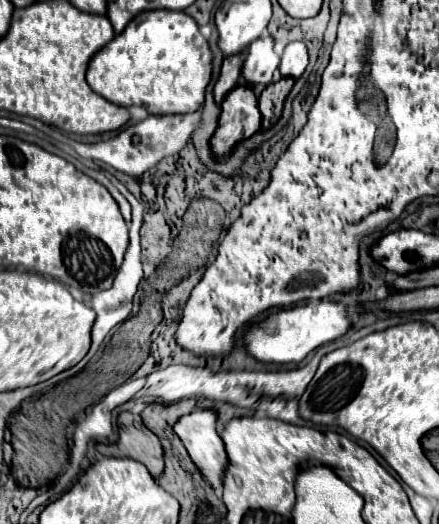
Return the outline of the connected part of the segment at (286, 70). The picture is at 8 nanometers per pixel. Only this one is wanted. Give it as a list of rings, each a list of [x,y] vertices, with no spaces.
[[[301,41],[289,43],[281,55],[281,65],[279,65],[281,77],[283,79],[287,79],[287,77],[299,79],[307,67],[307,61],[309,61],[309,55],[307,55],[305,43],[301,43]]]

